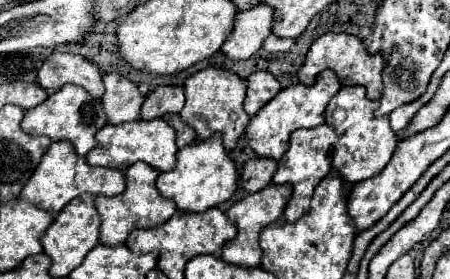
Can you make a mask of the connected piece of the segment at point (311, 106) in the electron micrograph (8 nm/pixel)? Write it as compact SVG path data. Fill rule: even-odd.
M325 70L317 76L317 82L311 84L311 86L295 84L295 86L289 86L289 88L281 90L273 100L269 100L269 104L265 104L261 108L261 112L257 112L251 118L251 122L245 130L247 144L255 150L257 156L279 160L287 152L291 132L299 130L299 128L315 128L315 126L325 122L325 116L323 116L325 106L337 94L339 88L341 88L341 84L339 84L335 72Z

